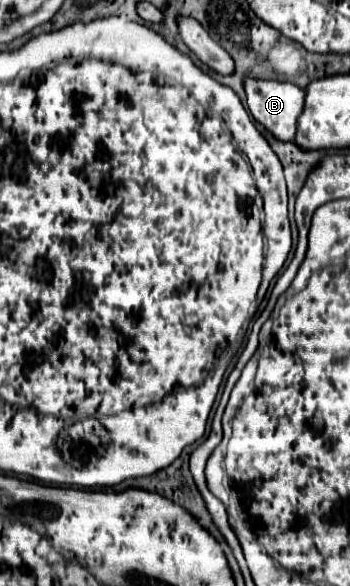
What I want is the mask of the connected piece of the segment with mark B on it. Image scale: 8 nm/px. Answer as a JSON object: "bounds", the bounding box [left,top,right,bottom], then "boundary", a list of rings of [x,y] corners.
{"bounds":[243,78,303,140],"boundary":[[[245,78],[243,86],[245,86],[245,94],[247,94],[247,106],[249,106],[249,112],[253,114],[253,118],[259,124],[263,124],[271,134],[275,134],[279,140],[293,140],[295,122],[303,108],[303,90],[291,82],[257,80],[257,78]]]}

